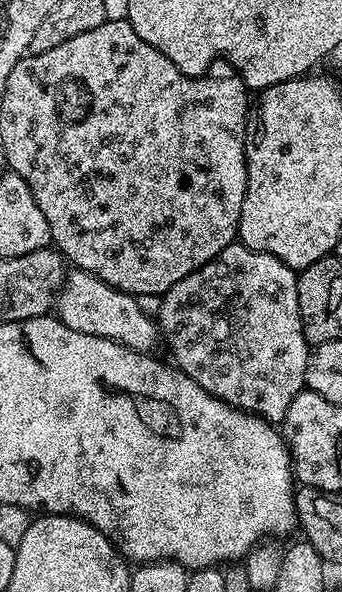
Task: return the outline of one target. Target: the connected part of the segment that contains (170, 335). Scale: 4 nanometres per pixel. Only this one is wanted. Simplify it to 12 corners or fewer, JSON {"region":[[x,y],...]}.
{"region":[[239,241],[161,296],[172,362],[281,424],[298,272]]}

